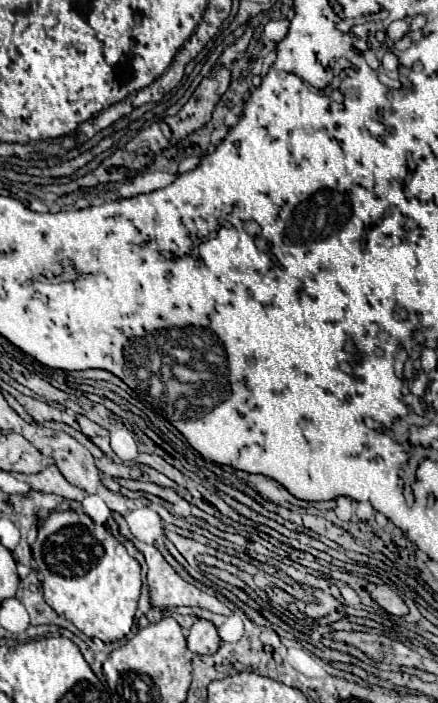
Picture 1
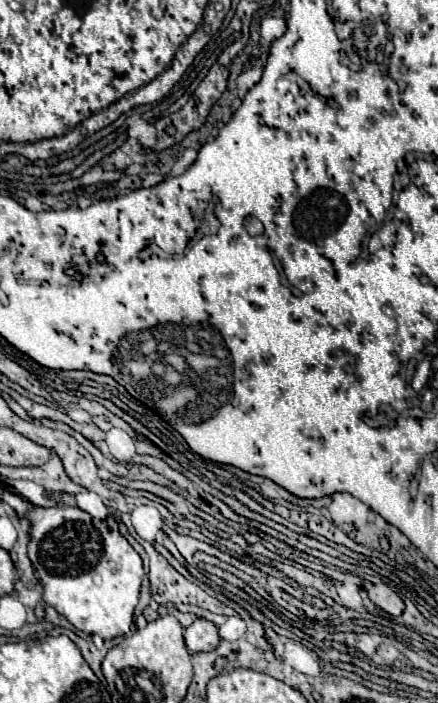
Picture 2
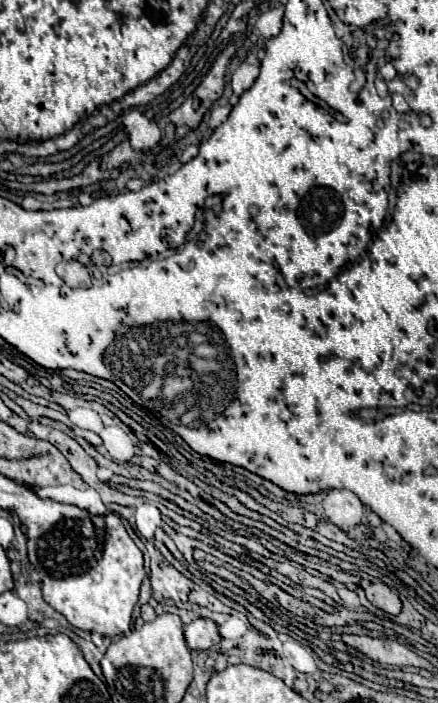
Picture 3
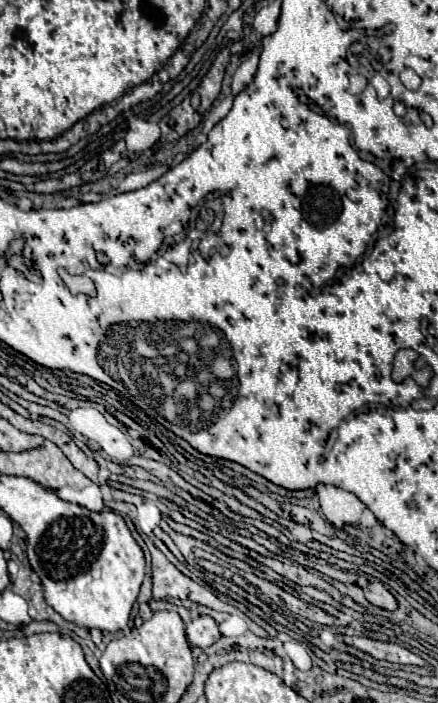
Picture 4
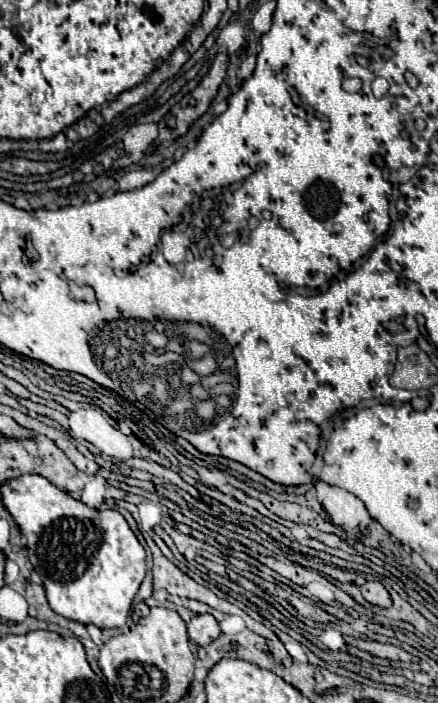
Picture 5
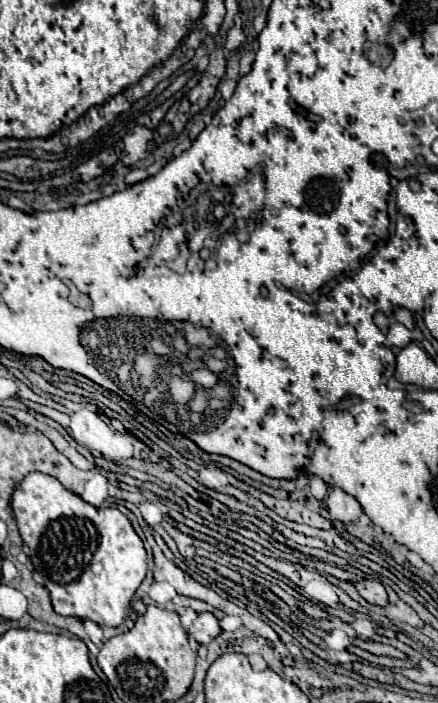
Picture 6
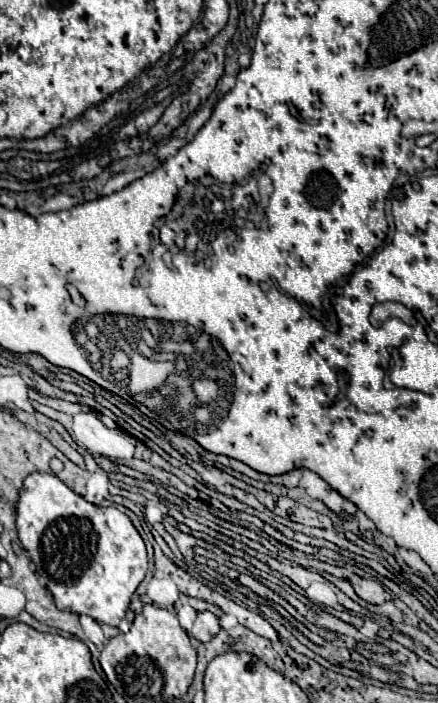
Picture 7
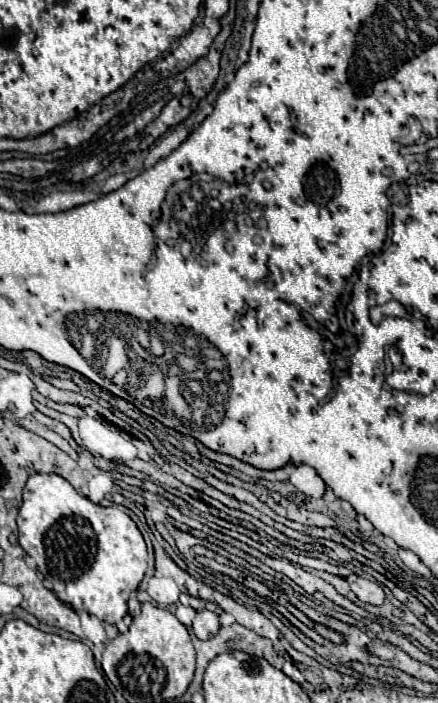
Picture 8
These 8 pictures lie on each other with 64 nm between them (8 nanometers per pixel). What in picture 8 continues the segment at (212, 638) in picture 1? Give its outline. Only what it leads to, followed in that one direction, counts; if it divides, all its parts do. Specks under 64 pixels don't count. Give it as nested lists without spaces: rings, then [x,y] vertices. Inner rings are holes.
[[[198,610],[196,618],[192,620],[192,630],[200,640],[208,640],[208,638],[216,636],[216,632],[220,630],[218,616],[210,610]]]

